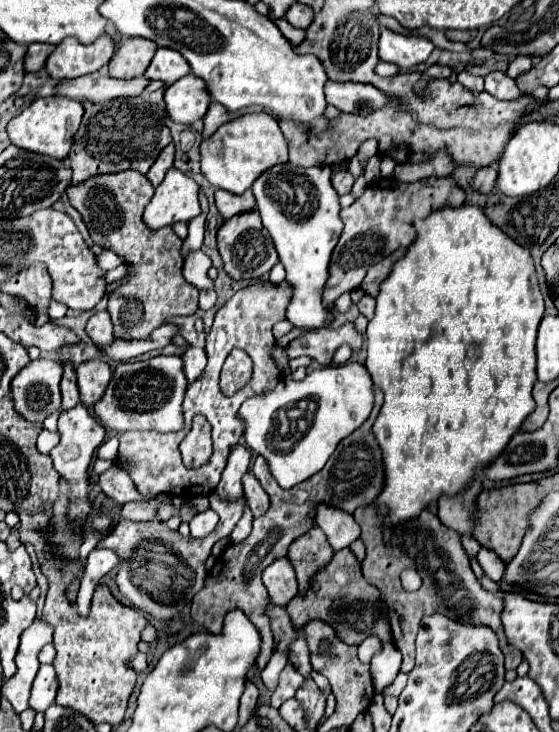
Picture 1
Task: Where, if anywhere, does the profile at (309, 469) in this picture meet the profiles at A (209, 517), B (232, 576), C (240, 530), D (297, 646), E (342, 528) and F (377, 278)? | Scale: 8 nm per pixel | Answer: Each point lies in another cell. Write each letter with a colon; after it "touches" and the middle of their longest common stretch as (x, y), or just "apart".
A: apart
B: touches (327, 460)
C: apart
D: apart
E: apart
F: apart

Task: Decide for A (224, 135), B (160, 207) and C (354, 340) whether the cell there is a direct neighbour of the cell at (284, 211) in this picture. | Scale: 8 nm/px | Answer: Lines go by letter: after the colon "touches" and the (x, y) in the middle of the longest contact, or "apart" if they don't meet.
A: touches (266, 169)
B: apart
C: touches (317, 327)

